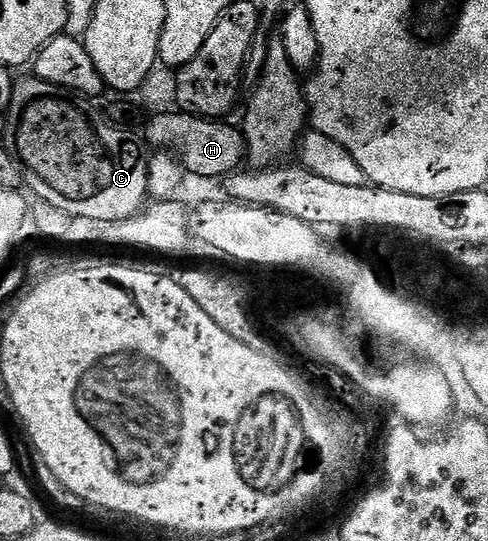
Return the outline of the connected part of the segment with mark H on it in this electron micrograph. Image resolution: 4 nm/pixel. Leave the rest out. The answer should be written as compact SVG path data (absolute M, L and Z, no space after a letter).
M186 113L152 114L147 120L146 142L151 142L160 152L174 153L188 176L196 175L199 179L222 181L244 166L247 140L236 124L234 127L228 121L200 119L198 115Z

